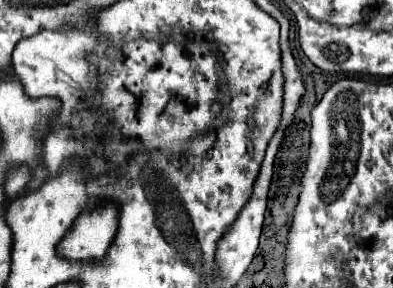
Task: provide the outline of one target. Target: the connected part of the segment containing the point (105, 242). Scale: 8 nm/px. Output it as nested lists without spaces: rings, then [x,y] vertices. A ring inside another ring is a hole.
[[[116,205],[82,213],[70,233],[60,241],[58,253],[68,259],[100,259],[106,255],[118,229]]]

